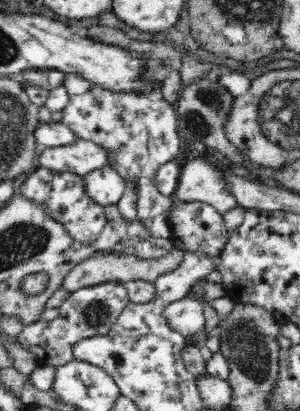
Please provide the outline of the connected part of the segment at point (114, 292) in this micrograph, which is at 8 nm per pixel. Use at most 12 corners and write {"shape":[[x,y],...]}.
{"shape":[[123,283],[82,287],[59,317],[17,341],[39,365],[73,361],[81,339],[107,335],[130,297]]}

